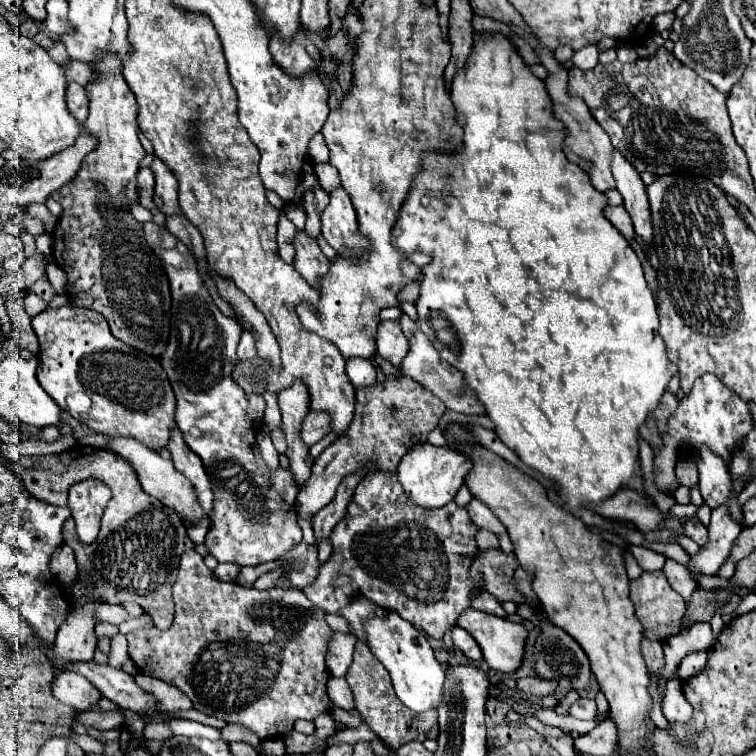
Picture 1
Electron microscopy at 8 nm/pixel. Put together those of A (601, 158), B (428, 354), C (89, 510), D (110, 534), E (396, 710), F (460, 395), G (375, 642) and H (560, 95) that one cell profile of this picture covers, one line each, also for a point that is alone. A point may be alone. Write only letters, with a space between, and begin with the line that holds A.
A H
B F
C
D
E
G

